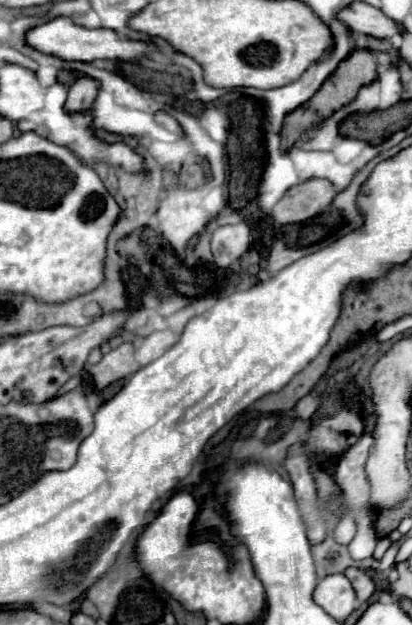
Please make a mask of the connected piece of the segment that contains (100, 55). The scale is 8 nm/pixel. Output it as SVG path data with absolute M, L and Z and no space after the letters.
M55 17L43 25L31 27L25 33L25 43L33 49L37 49L39 53L45 55L53 55L59 57L63 61L93 61L93 59L109 59L109 61L117 61L117 59L125 59L125 61L133 61L133 59L141 59L153 53L153 47L145 41L129 41L129 39L119 39L115 31L111 29L85 29L75 25L71 19L67 17Z

